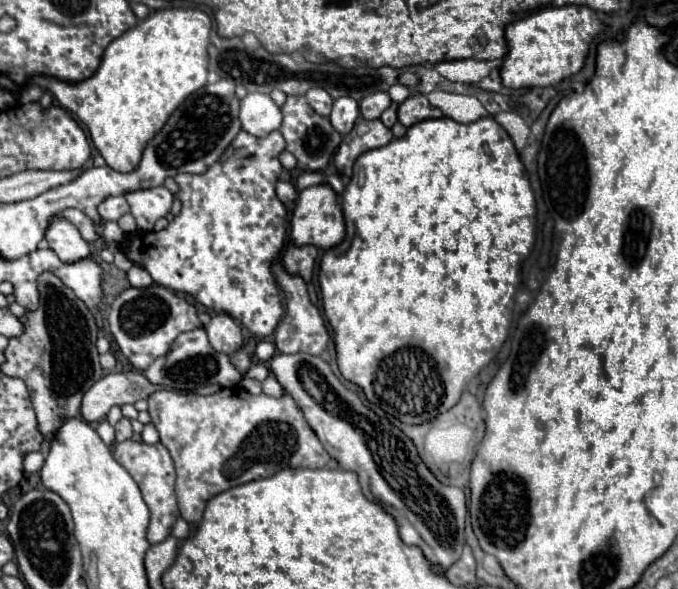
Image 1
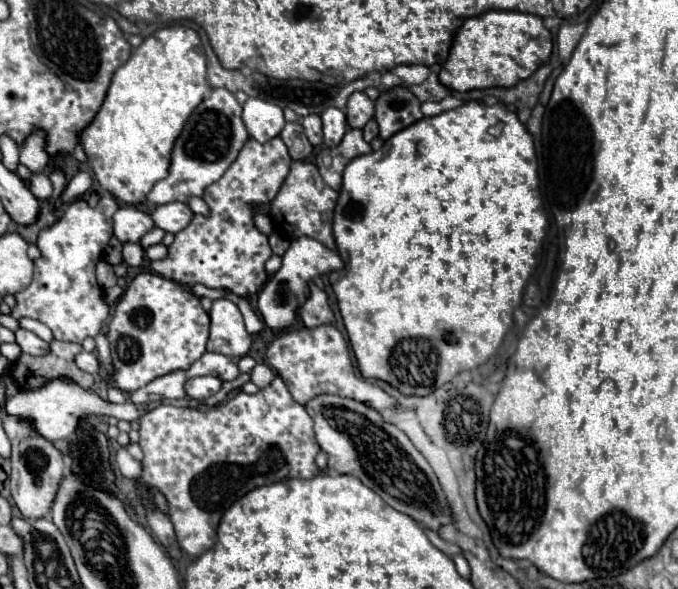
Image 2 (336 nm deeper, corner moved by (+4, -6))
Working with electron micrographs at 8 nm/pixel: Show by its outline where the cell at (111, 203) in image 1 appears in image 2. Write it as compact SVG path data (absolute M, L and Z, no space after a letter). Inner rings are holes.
M124 205L114 213L114 235L122 243L138 243L140 237L154 227L148 213L136 209L134 205Z

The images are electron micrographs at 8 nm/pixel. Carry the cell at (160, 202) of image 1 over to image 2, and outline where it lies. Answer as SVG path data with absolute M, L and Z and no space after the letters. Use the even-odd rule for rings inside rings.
M172 201L172 203L164 203L164 205L158 205L154 211L152 211L152 221L156 227L164 229L164 231L170 231L170 233L178 233L182 231L190 219L192 219L192 211L188 209L186 203L182 201Z

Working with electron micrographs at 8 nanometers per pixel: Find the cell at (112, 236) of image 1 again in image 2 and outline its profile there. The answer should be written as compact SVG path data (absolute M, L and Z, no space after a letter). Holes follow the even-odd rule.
M126 243L124 249L122 249L122 255L124 255L124 261L132 267L140 265L142 263L142 247L140 243Z

